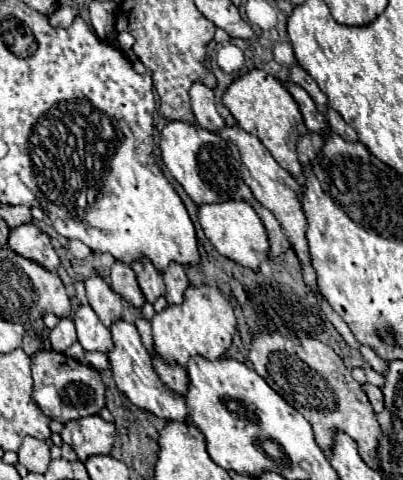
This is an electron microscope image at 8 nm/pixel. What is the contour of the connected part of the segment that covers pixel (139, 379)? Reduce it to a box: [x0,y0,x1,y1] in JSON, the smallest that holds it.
[109,320,189,422]

